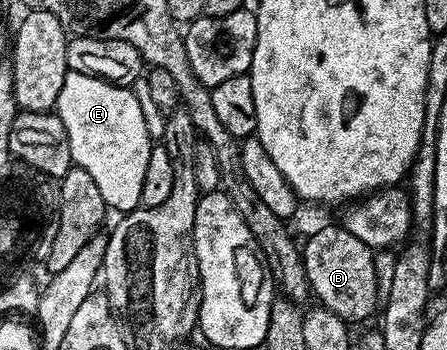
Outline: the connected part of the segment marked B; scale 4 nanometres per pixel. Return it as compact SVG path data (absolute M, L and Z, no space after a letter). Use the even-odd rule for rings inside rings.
M329 224L321 228L303 244L305 278L311 292L318 296L326 307L338 314L348 314L357 320L365 320L377 306L377 268L373 265L374 249L368 248L348 228Z

